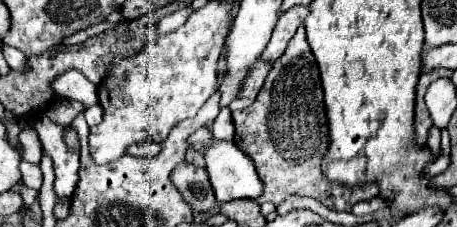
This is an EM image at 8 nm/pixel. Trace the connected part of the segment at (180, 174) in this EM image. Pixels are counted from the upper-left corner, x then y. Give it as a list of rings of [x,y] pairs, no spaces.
[[[179,163],[175,171],[171,173],[173,185],[181,191],[183,199],[199,211],[207,211],[209,207],[215,205],[215,195],[207,179],[207,171],[193,167],[189,163]]]

